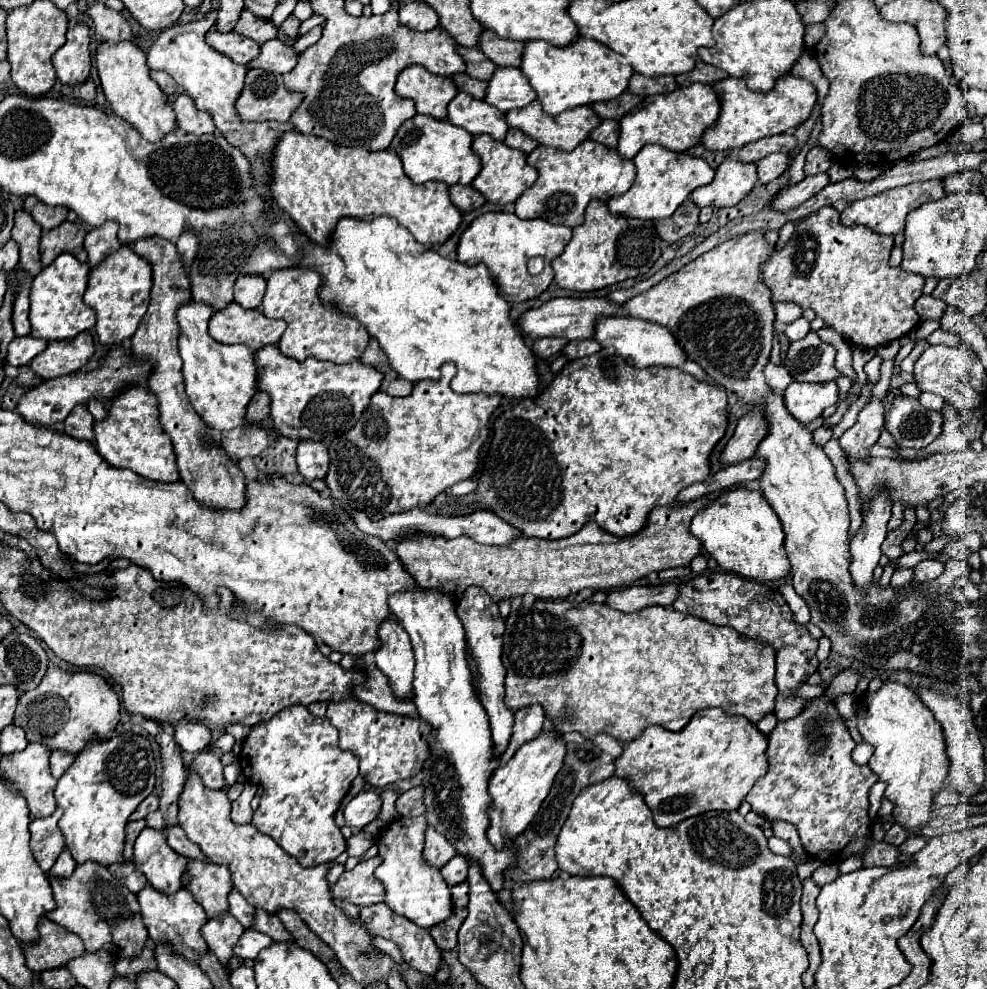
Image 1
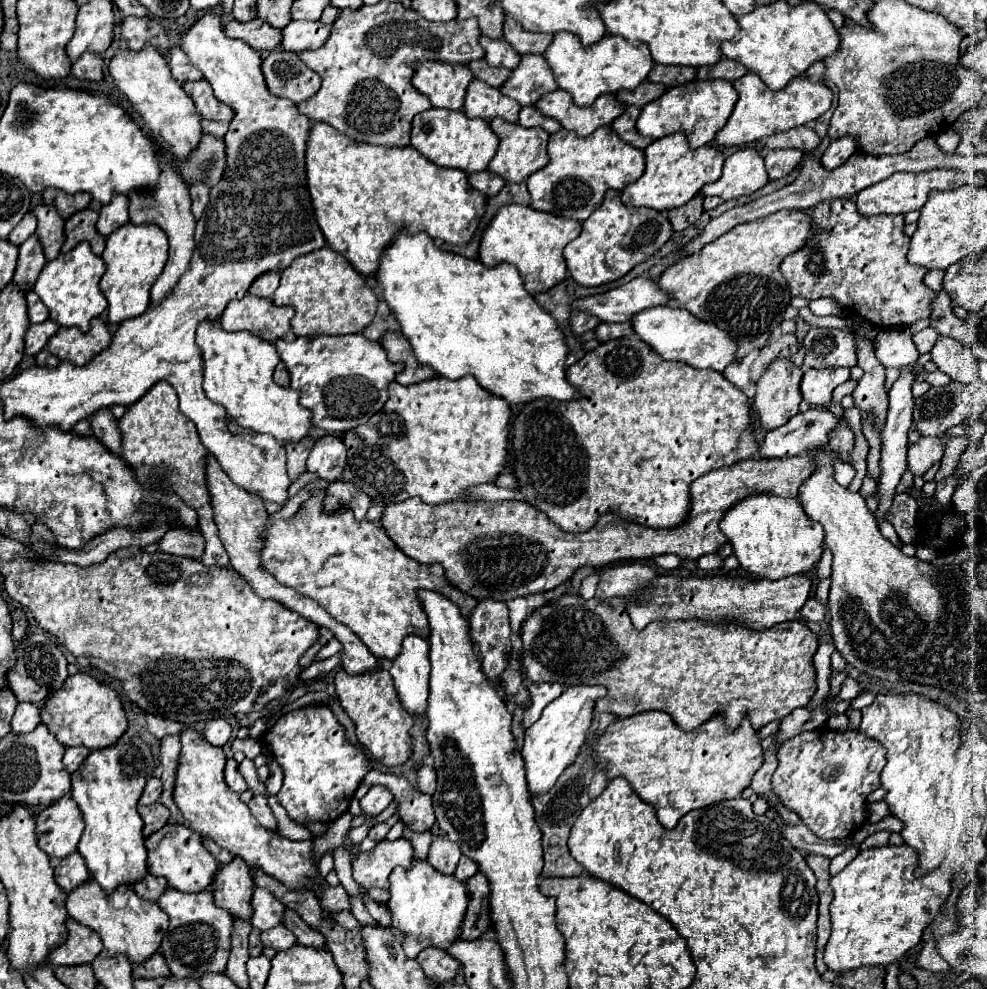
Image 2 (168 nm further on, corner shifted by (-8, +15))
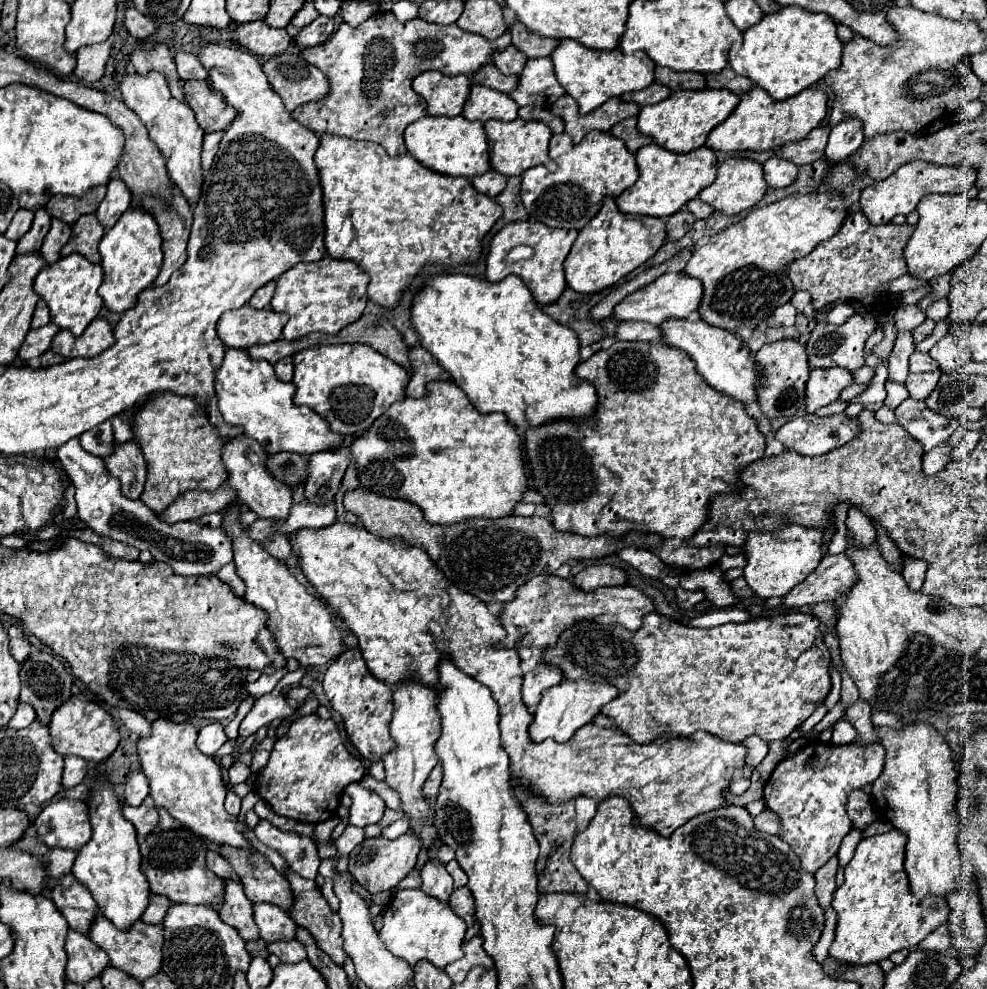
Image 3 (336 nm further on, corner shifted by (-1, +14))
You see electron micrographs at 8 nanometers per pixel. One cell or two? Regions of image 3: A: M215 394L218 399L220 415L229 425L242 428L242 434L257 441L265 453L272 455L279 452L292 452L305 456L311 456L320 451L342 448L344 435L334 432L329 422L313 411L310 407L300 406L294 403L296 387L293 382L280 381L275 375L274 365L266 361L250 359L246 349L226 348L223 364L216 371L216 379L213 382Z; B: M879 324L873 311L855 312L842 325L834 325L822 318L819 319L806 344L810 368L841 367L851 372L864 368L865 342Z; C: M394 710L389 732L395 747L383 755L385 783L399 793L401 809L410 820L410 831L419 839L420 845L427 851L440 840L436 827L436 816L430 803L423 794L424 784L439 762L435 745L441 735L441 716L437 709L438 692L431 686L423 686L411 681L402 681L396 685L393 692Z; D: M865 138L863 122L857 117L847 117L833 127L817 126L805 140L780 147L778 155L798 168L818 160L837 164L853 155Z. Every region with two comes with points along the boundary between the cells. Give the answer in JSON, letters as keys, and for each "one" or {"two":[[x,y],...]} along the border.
{"A":"one","B":"one","C":"one","D":{"two":[[830,127],[824,148],[826,159]]}}

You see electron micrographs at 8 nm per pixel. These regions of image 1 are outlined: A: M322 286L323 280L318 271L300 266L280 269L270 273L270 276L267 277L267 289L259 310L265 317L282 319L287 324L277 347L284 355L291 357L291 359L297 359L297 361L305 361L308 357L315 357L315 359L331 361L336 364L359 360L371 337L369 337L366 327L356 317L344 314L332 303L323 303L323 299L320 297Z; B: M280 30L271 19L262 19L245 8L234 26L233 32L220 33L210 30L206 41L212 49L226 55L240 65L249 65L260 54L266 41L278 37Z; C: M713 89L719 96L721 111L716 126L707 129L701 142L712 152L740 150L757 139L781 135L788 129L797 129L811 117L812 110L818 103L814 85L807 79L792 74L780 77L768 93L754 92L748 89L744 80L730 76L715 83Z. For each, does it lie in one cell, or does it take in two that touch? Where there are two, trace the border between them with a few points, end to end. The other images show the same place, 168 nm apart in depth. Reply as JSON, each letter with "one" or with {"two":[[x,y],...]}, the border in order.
{"A":"one","B":{"two":[[233,32],[235,31],[252,38],[261,45]]},"C":"one"}

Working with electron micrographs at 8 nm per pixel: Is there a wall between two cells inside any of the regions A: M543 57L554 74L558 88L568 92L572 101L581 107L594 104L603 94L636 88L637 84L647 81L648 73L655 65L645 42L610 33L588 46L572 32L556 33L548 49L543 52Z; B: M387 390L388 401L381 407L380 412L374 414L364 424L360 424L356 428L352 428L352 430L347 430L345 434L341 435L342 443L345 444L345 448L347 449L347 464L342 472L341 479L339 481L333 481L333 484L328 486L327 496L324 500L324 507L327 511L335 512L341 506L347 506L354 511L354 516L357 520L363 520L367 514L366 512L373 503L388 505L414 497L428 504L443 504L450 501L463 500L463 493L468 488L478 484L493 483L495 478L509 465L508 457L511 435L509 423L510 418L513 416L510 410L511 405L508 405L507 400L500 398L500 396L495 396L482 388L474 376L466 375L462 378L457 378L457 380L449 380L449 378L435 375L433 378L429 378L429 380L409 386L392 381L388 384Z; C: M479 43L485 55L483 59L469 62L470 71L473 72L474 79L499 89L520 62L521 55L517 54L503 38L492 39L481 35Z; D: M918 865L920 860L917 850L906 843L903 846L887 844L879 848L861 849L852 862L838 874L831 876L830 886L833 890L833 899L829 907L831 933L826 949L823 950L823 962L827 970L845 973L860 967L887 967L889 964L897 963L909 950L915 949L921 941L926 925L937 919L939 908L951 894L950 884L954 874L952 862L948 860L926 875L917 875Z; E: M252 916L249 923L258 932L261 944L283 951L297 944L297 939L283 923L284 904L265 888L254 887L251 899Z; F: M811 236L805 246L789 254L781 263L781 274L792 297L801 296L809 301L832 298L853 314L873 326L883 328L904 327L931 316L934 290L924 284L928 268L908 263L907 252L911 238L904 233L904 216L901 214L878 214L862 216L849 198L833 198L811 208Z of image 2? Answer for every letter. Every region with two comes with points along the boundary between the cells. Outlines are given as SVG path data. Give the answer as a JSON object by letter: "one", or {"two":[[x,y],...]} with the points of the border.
{"A":"one","B":{"two":[[340,480],[353,483],[374,502]]},"C":{"two":[[482,59],[493,66],[507,67],[511,70]]},"D":"one","E":{"two":[[282,923],[277,923],[258,932]]},"F":"one"}

